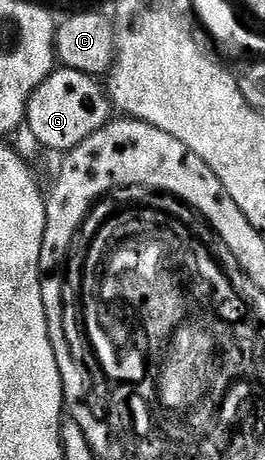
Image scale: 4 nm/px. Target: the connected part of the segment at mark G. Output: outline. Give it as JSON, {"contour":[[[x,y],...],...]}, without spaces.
{"contour":[[[65,68],[55,69],[53,74],[49,74],[36,88],[36,92],[30,95],[30,103],[26,109],[25,125],[30,126],[30,134],[42,146],[47,146],[50,150],[60,150],[67,152],[80,145],[86,137],[92,136],[101,126],[105,125],[112,118],[112,103],[110,95],[104,89],[97,77],[85,74],[79,70],[68,70]]]}

